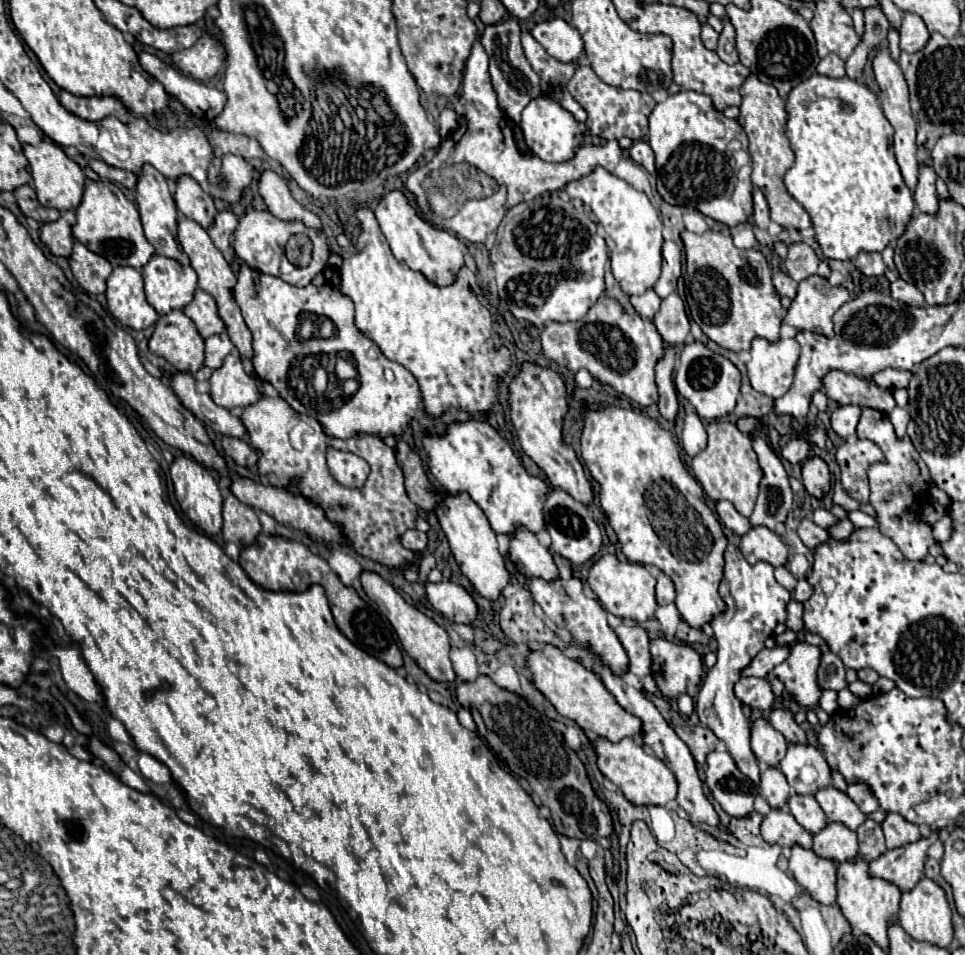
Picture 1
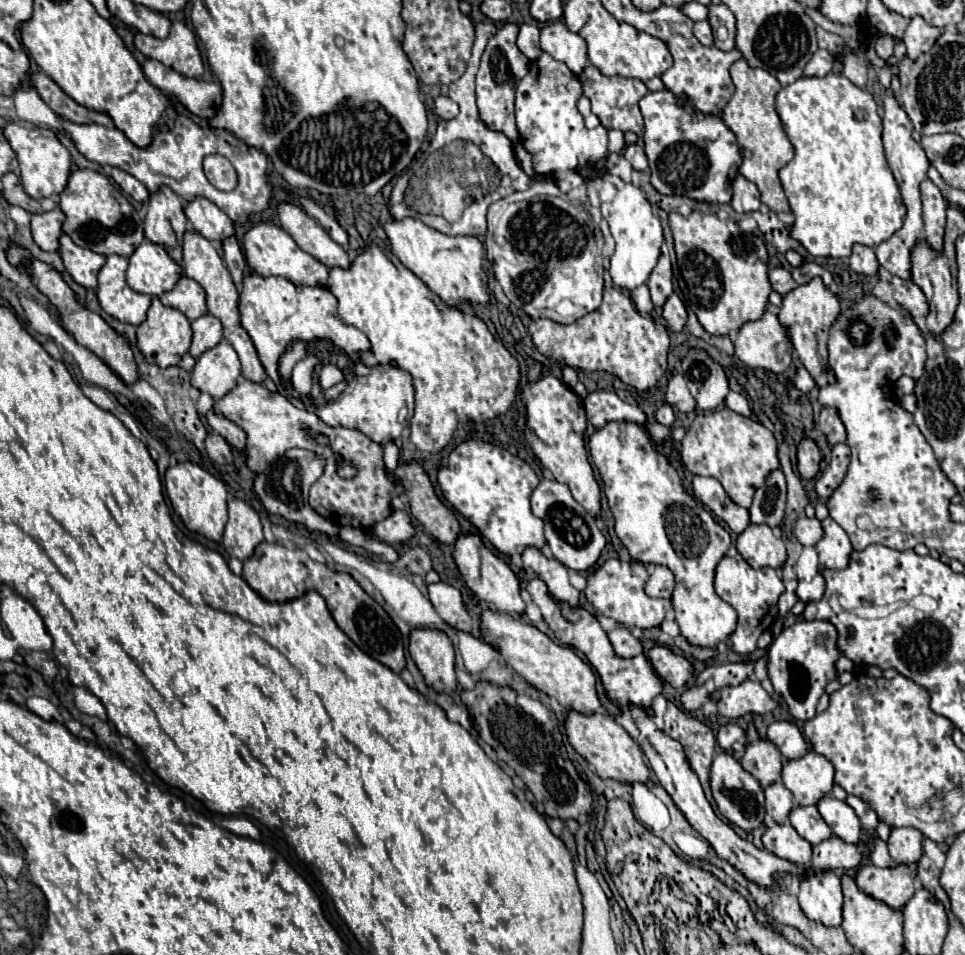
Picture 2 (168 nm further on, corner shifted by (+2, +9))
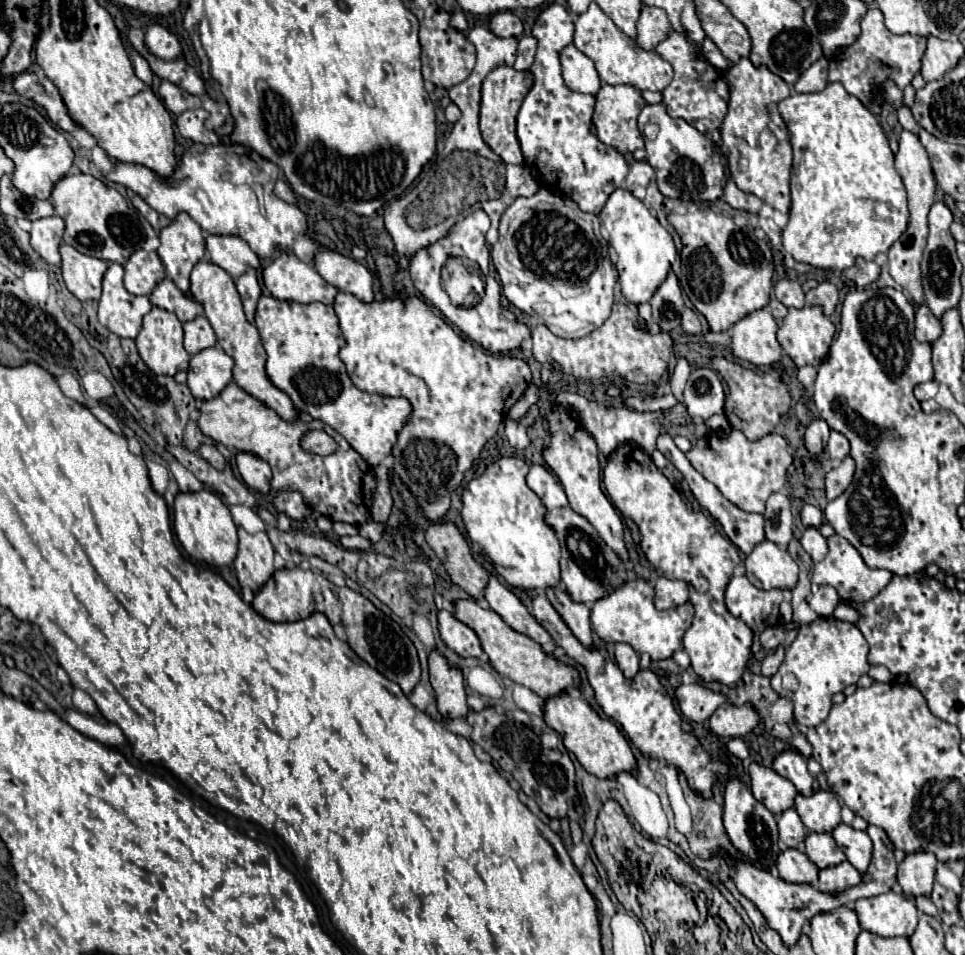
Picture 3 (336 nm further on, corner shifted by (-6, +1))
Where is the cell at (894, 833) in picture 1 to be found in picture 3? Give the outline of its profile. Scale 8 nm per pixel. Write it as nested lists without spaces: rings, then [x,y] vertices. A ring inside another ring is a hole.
[[[929,852],[907,854],[907,858],[899,864],[897,872],[897,882],[903,896],[907,896],[909,900],[915,900],[919,896],[929,898],[935,880],[935,866],[937,860]]]

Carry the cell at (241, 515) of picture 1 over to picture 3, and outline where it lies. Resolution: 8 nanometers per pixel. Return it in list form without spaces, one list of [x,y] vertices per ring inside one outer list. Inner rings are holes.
[[[239,528],[239,552],[233,562],[239,584],[257,592],[259,584],[265,584],[271,578],[271,572],[275,572],[273,554],[271,540],[265,532],[247,534]]]

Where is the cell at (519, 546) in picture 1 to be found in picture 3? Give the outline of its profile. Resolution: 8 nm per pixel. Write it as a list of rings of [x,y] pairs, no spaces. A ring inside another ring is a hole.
[[[547,588],[547,600],[551,606],[557,610],[557,614],[563,618],[563,622],[569,626],[569,630],[575,634],[575,638],[585,646],[585,648],[595,648],[593,646],[593,632],[591,632],[591,622],[589,622],[589,608],[585,604],[575,604],[565,588]]]

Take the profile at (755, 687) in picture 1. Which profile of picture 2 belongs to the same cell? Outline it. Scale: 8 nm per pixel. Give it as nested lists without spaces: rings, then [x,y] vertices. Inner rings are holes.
[[[747,678],[743,684],[723,688],[719,692],[719,714],[727,718],[739,718],[743,714],[767,714],[773,712],[779,704],[771,698],[771,694],[761,686],[761,682]]]

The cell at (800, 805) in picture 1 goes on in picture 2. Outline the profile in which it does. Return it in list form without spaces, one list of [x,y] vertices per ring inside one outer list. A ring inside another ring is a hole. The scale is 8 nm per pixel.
[[[795,806],[791,810],[791,826],[811,844],[819,844],[821,840],[831,836],[831,828],[827,828],[827,822],[821,818],[817,806],[807,806],[807,808],[799,808]]]

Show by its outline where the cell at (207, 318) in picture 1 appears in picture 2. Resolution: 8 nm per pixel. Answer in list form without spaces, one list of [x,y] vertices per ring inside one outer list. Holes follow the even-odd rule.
[[[181,276],[175,288],[161,296],[161,302],[165,306],[181,310],[189,320],[197,320],[199,316],[207,314],[207,298],[203,288],[187,276]]]

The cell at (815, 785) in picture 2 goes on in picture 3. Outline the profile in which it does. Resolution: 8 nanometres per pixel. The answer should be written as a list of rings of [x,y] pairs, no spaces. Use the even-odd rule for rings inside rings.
[[[815,790],[809,798],[797,794],[795,810],[809,832],[833,832],[841,824],[841,804],[833,792]]]

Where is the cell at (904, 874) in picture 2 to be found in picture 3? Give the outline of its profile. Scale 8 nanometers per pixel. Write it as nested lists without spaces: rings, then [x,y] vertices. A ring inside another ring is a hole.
[[[893,890],[857,900],[855,914],[863,930],[883,938],[909,938],[917,928],[915,902],[907,900],[903,894],[895,894]]]

